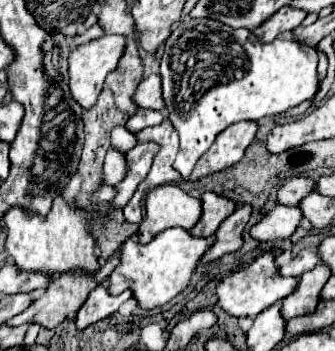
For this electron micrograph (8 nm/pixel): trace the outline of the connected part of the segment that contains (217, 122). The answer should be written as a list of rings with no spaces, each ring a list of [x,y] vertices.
[[[191,18],[173,28],[161,56],[161,78],[169,120],[175,122],[181,138],[181,150],[175,160],[177,170],[189,176],[197,160],[213,146],[219,132],[227,126],[241,120],[261,120],[263,116],[281,114],[305,100],[311,100],[319,88],[317,62],[319,58],[315,48],[309,48],[307,44],[285,38],[276,38],[270,43],[259,42],[251,30],[233,30],[213,18]]]

